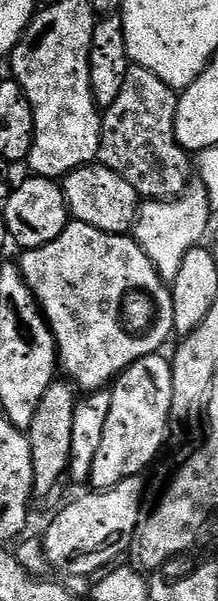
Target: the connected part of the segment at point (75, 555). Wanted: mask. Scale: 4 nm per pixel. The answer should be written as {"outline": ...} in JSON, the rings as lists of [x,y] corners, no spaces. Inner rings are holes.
{"outline":[[[145,477],[129,478],[110,490],[89,492],[75,502],[67,501],[53,515],[46,530],[46,561],[62,576],[84,578],[113,567],[126,549],[133,547],[144,518],[142,497],[146,494]],[[98,570],[98,571],[97,571]],[[95,573],[95,574],[94,574]]]}

